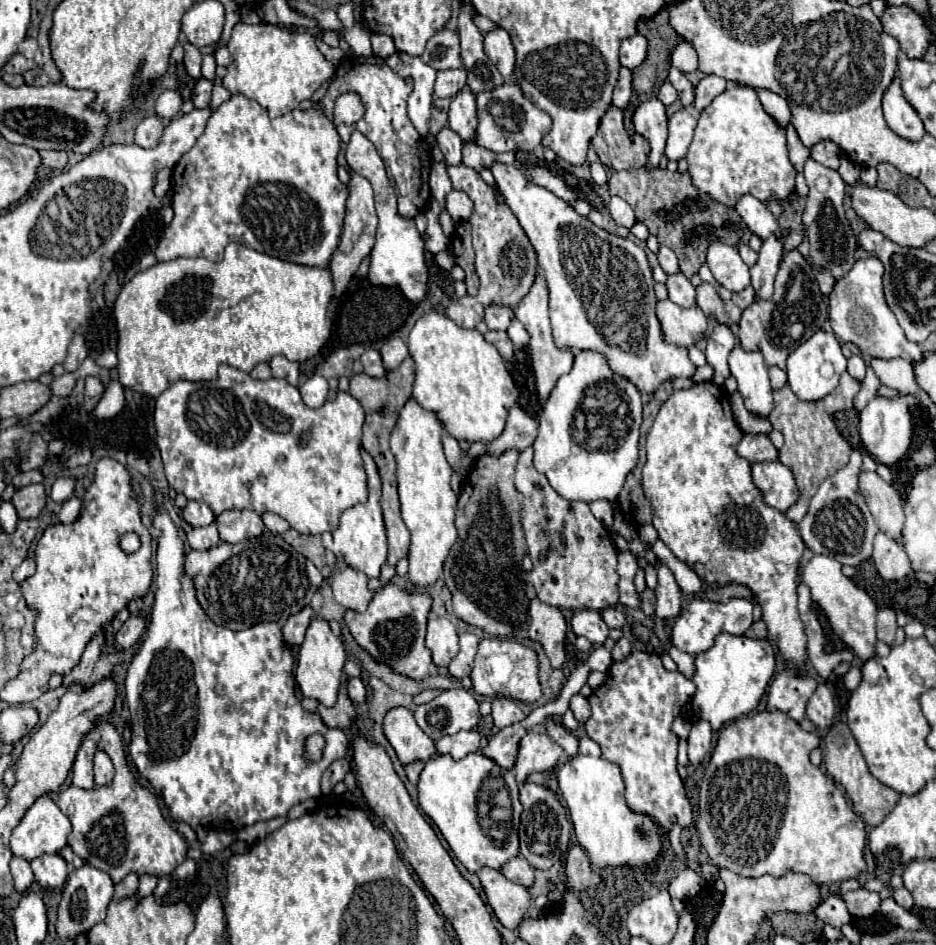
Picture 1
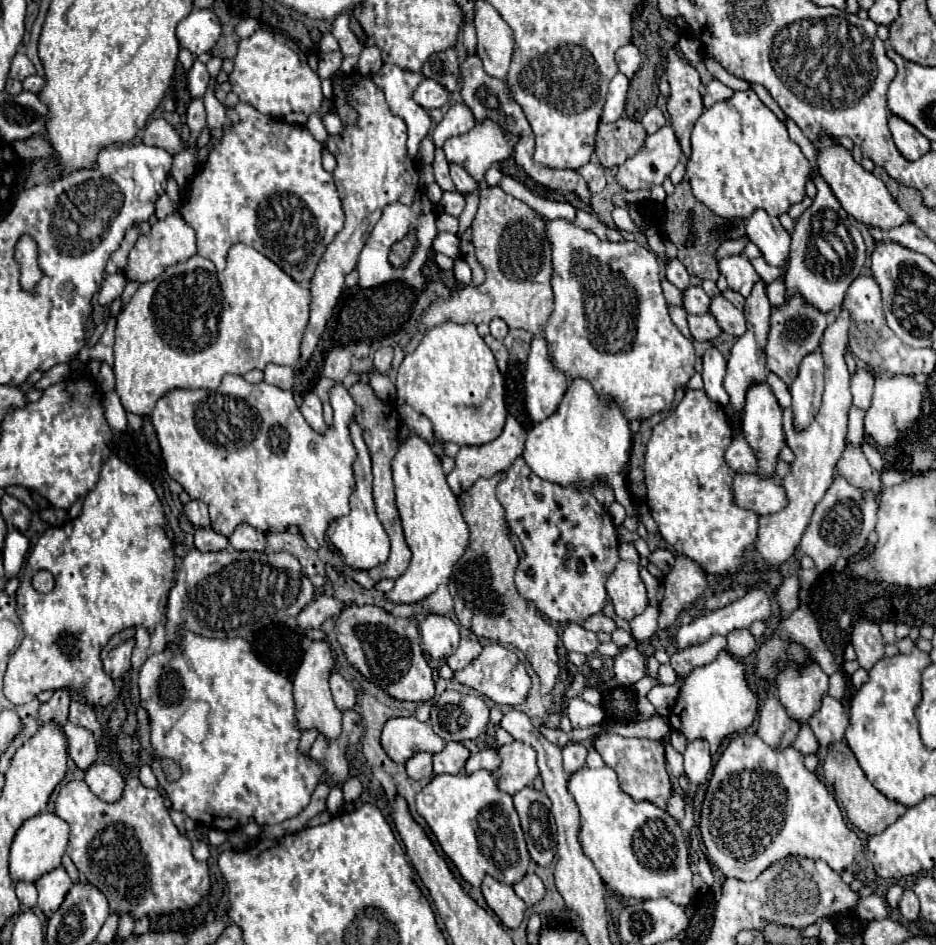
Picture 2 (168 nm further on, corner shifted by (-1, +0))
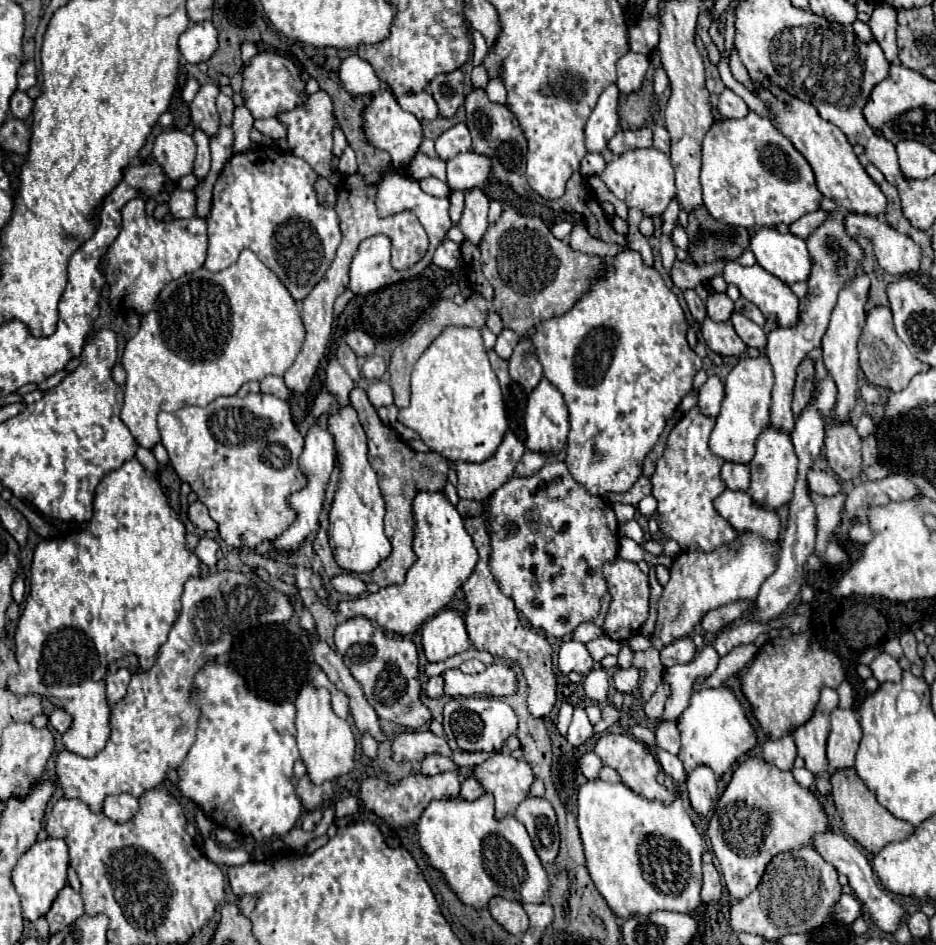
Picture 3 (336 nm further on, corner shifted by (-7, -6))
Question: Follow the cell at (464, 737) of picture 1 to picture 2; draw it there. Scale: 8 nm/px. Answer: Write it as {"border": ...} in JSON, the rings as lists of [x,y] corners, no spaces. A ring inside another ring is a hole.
{"border":[[[446,742],[444,750],[434,754],[434,774],[458,774],[464,770],[464,764],[470,756],[470,750],[460,742]]]}

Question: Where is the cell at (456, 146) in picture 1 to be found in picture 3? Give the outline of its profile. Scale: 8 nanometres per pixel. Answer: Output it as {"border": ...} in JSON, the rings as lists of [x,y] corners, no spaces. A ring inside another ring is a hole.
{"border":[[[472,188],[464,192],[464,196],[466,196],[466,206],[458,222],[458,228],[462,230],[468,242],[472,242],[474,246],[480,246],[488,230],[488,198],[480,188]]]}

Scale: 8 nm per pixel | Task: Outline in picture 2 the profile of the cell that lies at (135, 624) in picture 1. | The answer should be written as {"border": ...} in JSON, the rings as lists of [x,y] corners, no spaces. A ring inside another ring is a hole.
{"border":[[[130,638],[106,654],[106,660],[102,660],[102,664],[104,664],[104,672],[110,678],[122,678],[122,674],[130,668],[130,656],[134,646],[136,646],[136,640]]]}

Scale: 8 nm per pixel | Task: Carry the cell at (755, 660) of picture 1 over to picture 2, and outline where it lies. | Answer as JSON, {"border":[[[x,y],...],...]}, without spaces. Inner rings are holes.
{"border":[[[722,650],[714,662],[694,668],[690,676],[686,676],[682,690],[676,698],[672,716],[668,716],[668,722],[672,730],[682,732],[688,742],[694,738],[708,740],[714,754],[728,734],[746,730],[754,722],[756,712],[758,694],[750,688],[746,680],[746,664],[732,656],[728,650]]]}

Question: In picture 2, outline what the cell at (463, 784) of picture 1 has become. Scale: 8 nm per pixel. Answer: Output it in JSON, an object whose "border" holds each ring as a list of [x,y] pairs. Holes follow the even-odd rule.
{"border":[[[478,770],[472,774],[436,774],[418,794],[416,810],[428,822],[446,856],[456,864],[462,878],[480,886],[486,874],[500,882],[514,884],[530,868],[518,812],[512,796],[498,788],[492,772]]]}

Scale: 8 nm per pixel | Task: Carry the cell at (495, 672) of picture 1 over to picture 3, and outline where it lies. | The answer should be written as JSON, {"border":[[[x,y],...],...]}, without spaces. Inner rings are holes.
{"border":[[[496,660],[480,674],[464,674],[458,668],[450,668],[442,674],[444,678],[444,694],[448,698],[460,696],[488,696],[502,698],[516,692],[516,676],[504,664],[504,660]]]}

